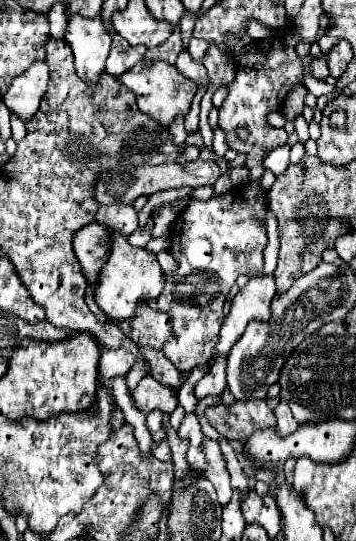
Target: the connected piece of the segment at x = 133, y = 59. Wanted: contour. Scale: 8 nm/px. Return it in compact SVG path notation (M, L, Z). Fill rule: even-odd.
M118 34L112 38L112 50L110 50L110 56L106 60L106 72L112 76L112 78L120 78L124 72L132 70L144 56L146 48L142 46L128 46L126 40L122 40Z

